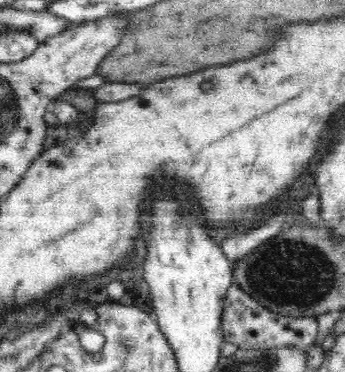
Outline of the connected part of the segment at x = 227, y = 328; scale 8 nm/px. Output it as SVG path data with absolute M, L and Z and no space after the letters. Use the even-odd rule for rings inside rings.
M236 284L227 289L221 327L224 340L236 344L243 350L263 350L279 348L279 346L293 346L298 347L299 350L301 348L307 350L313 342L317 341L315 339L317 321L314 317L295 318L271 312Z

